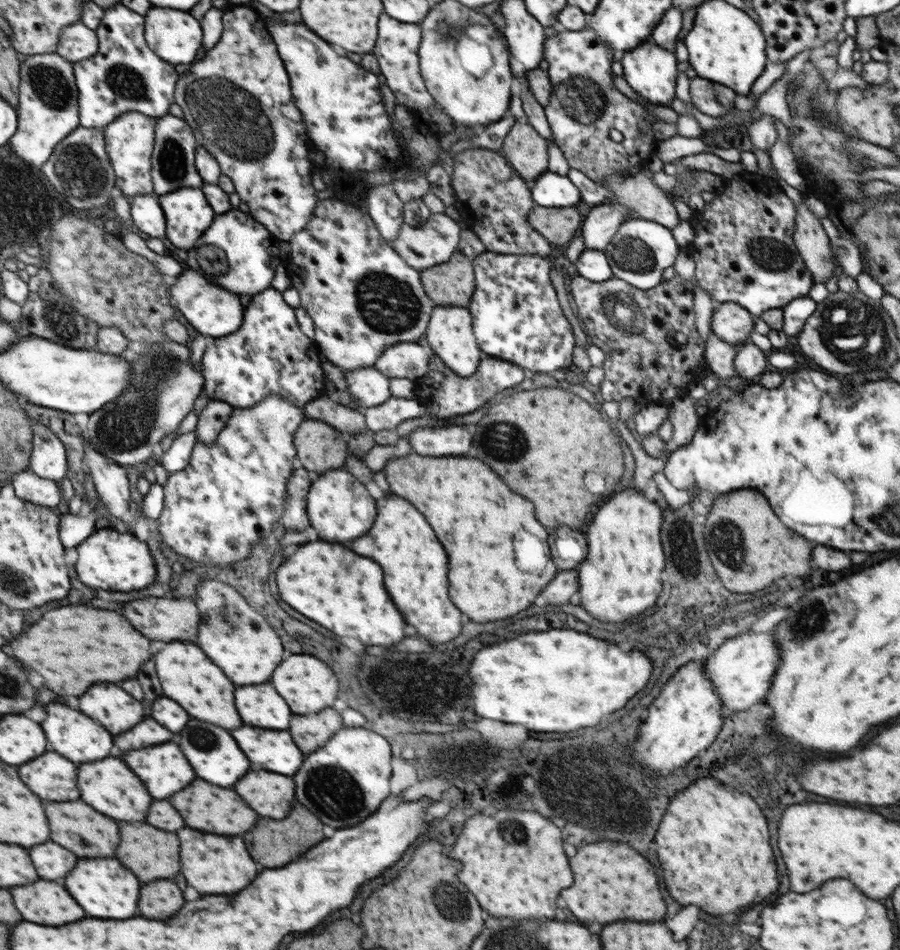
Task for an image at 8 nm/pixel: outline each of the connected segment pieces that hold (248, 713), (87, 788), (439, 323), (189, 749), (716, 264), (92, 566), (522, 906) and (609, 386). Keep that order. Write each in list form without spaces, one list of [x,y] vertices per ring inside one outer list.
[[[270,684],[240,686],[238,710],[242,710],[242,718],[246,718],[246,724],[260,728],[286,730],[290,722],[288,704],[278,696],[278,692]]]
[[[104,758],[102,762],[82,764],[82,800],[90,802],[102,814],[110,814],[110,818],[126,820],[126,822],[144,822],[152,796],[146,792],[144,784],[138,776],[126,768],[120,758]]]
[[[436,306],[432,309],[426,338],[430,348],[439,356],[448,368],[458,376],[469,377],[476,372],[480,361],[487,356],[482,352],[472,329],[472,315],[468,307],[462,306]]]
[[[190,720],[190,726],[186,726],[186,730],[182,730],[182,734],[180,734],[178,746],[182,746],[182,750],[186,750],[186,754],[190,754],[190,762],[194,762],[194,770],[198,770],[198,778],[202,778],[206,782],[214,782],[216,786],[236,784],[250,768],[248,758],[238,748],[238,744],[230,736],[230,732],[220,726],[208,724],[208,722]]]
[[[744,171],[740,178],[728,180],[724,183],[724,186],[719,192],[715,193],[712,202],[707,203],[702,211],[694,211],[690,219],[688,220],[695,230],[695,237],[693,242],[685,248],[685,251],[690,254],[695,263],[695,279],[697,285],[712,298],[712,300],[718,300],[718,302],[735,302],[746,308],[750,314],[756,319],[759,315],[766,310],[770,309],[781,309],[784,308],[794,298],[806,297],[810,288],[814,284],[812,274],[807,270],[805,263],[803,262],[800,253],[798,252],[797,246],[794,242],[794,231],[796,228],[796,209],[794,202],[784,194],[782,188],[778,184],[777,180],[770,178],[760,173]]]
[[[100,530],[78,544],[73,551],[75,559],[72,565],[72,568],[78,572],[76,578],[80,578],[84,584],[92,588],[116,590],[116,592],[132,592],[132,590],[148,588],[156,578],[156,566],[144,541],[130,534],[132,533]]]
[[[500,810],[492,816],[484,816],[484,814],[472,816],[464,822],[462,834],[458,836],[450,856],[462,862],[460,880],[476,896],[480,906],[496,918],[500,918],[500,916],[514,918],[514,920],[554,918],[556,900],[558,900],[560,890],[570,888],[574,882],[568,858],[562,848],[560,828],[554,826],[548,818],[540,816],[538,812]]]
[[[675,274],[670,280],[662,279],[656,287],[648,290],[640,290],[635,286],[628,284],[628,282],[616,278],[614,276],[610,277],[610,280],[605,280],[604,282],[592,282],[584,276],[577,275],[572,278],[570,284],[570,292],[574,297],[574,302],[576,302],[578,308],[578,316],[580,321],[584,323],[585,334],[587,335],[587,340],[590,340],[590,344],[598,346],[601,348],[606,358],[604,360],[603,370],[604,379],[602,379],[602,385],[600,385],[600,392],[604,401],[620,401],[628,400],[632,405],[637,408],[643,407],[647,404],[667,404],[673,402],[674,399],[685,396],[688,394],[689,384],[693,382],[701,382],[702,374],[704,373],[704,366],[706,364],[705,360],[705,343],[703,342],[700,334],[698,334],[697,326],[695,325],[696,315],[694,312],[694,295],[693,289],[686,287],[684,279],[680,275]]]

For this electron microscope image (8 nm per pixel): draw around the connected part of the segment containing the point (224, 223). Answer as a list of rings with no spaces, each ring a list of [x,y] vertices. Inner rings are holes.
[[[230,209],[220,216],[216,215],[213,224],[208,228],[206,238],[197,242],[188,253],[188,267],[190,270],[200,271],[207,279],[226,290],[236,292],[238,296],[250,294],[257,296],[265,292],[272,284],[274,272],[281,264],[280,242],[269,229],[250,213],[240,209]]]

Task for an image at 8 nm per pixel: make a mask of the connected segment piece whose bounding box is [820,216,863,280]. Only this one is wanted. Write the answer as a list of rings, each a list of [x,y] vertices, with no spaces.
[[[824,217],[820,221],[824,232],[828,235],[833,256],[841,264],[844,274],[856,280],[856,277],[863,272],[861,252],[852,237],[843,237],[829,217]]]

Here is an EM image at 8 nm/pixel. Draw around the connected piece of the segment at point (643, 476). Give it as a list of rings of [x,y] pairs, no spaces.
[[[625,433],[625,441],[631,448],[631,452],[635,458],[636,468],[633,488],[643,493],[644,490],[648,488],[648,480],[650,480],[656,472],[663,472],[669,453],[662,453],[658,458],[650,456],[643,449],[642,444],[636,441],[632,433]]]

